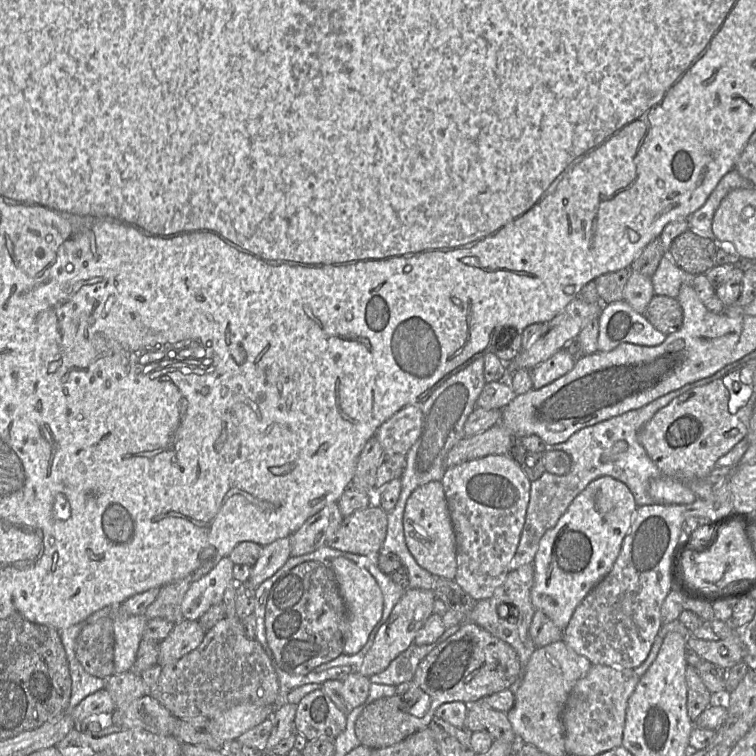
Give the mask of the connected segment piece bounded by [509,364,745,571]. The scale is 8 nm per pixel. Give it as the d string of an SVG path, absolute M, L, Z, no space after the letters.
M745 364L740 365L732 370L731 366L728 365L710 377L686 384L641 408L582 428L574 433L567 441L548 446L553 450L560 450L567 453L571 457L571 469L569 473L562 476L551 474L546 471L539 479L531 482L525 523L516 553L509 564L509 571L534 562L540 539L545 532L557 524L558 520L566 512L575 497L579 495L590 482L599 477L610 476L623 482L632 493L637 507L654 505L655 502L649 494L649 484L651 479L660 478L662 473L640 444L638 432L661 408L668 405L674 398L689 389L721 378L730 371L739 370L744 365Z

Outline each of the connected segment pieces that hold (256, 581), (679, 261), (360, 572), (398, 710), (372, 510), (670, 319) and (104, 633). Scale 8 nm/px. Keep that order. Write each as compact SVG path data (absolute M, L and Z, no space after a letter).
M290 537L281 538L269 545L263 546L259 559L252 567L247 584L256 589L264 581L273 577L291 557L290 552Z
M691 228L675 237L668 248L668 256L674 263L693 275L706 274L713 268L716 253L716 244Z
M342 557L329 561L339 584L344 599L346 613L343 620L345 644L343 653L353 655L360 652L367 644L373 628L379 623L383 614L383 595L374 577L355 562Z
M437 577L434 581L435 597L442 600L449 610L462 615L459 629L434 648L418 665L411 686L402 695L379 698L365 703L356 720L355 733L362 745L370 748L386 748L408 736L429 727L434 719L436 709L448 702L475 702L479 699L508 689L520 673L520 661L515 649L505 641L493 636L490 632L470 620L476 600L467 594L454 580Z
M375 501L343 521L327 546L358 555L379 555L387 534L387 512Z
M655 294L644 311L644 316L665 335L680 329L683 323L683 310L676 298Z
M105 607L92 614L76 638L75 655L90 675L107 679L114 674L115 635L114 607Z

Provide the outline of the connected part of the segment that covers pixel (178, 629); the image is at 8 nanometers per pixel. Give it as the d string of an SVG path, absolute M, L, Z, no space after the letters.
M184 619L172 629L168 637L159 644L157 664L161 667L175 663L195 650L203 641L206 631L199 621Z

